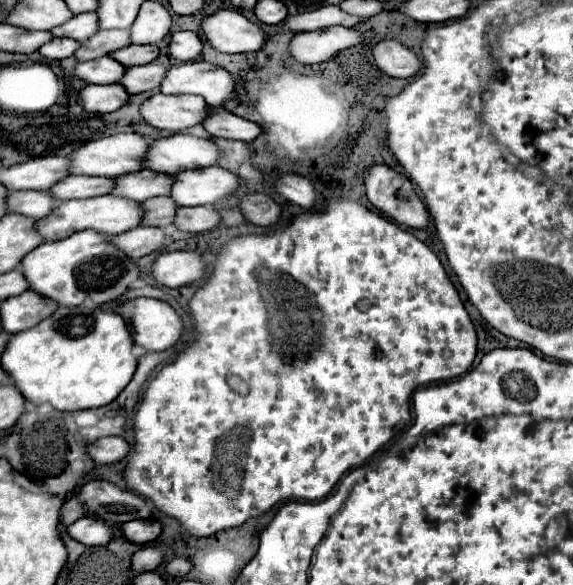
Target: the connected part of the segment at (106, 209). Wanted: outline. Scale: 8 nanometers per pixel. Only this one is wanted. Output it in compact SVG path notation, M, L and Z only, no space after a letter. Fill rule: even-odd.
M97 196L85 200L67 200L61 202L47 218L37 222L37 230L45 240L63 240L73 232L93 228L107 236L117 236L117 232L127 232L129 228L141 226L141 216L145 216L145 208L133 200L121 200L119 196Z

